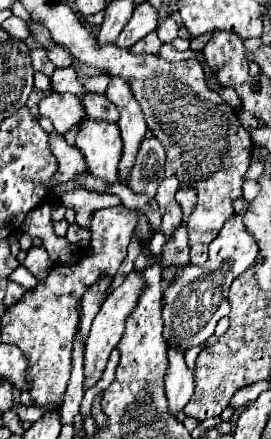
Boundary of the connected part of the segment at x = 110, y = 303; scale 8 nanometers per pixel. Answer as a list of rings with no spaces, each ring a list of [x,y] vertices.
[[[131,271],[131,273],[125,277],[125,281],[123,281],[117,289],[113,289],[113,291],[107,295],[105,303],[101,305],[99,313],[95,315],[93,325],[91,325],[89,339],[87,339],[87,343],[85,343],[85,389],[93,387],[93,383],[97,383],[97,381],[101,379],[103,369],[105,369],[107,359],[109,359],[109,353],[111,353],[113,347],[121,341],[125,321],[127,321],[127,317],[131,315],[133,307],[137,305],[137,301],[139,301],[139,297],[141,297],[141,293],[145,291],[145,287],[147,287],[147,285],[145,285],[145,281],[141,279],[141,273],[139,273],[139,271]]]

